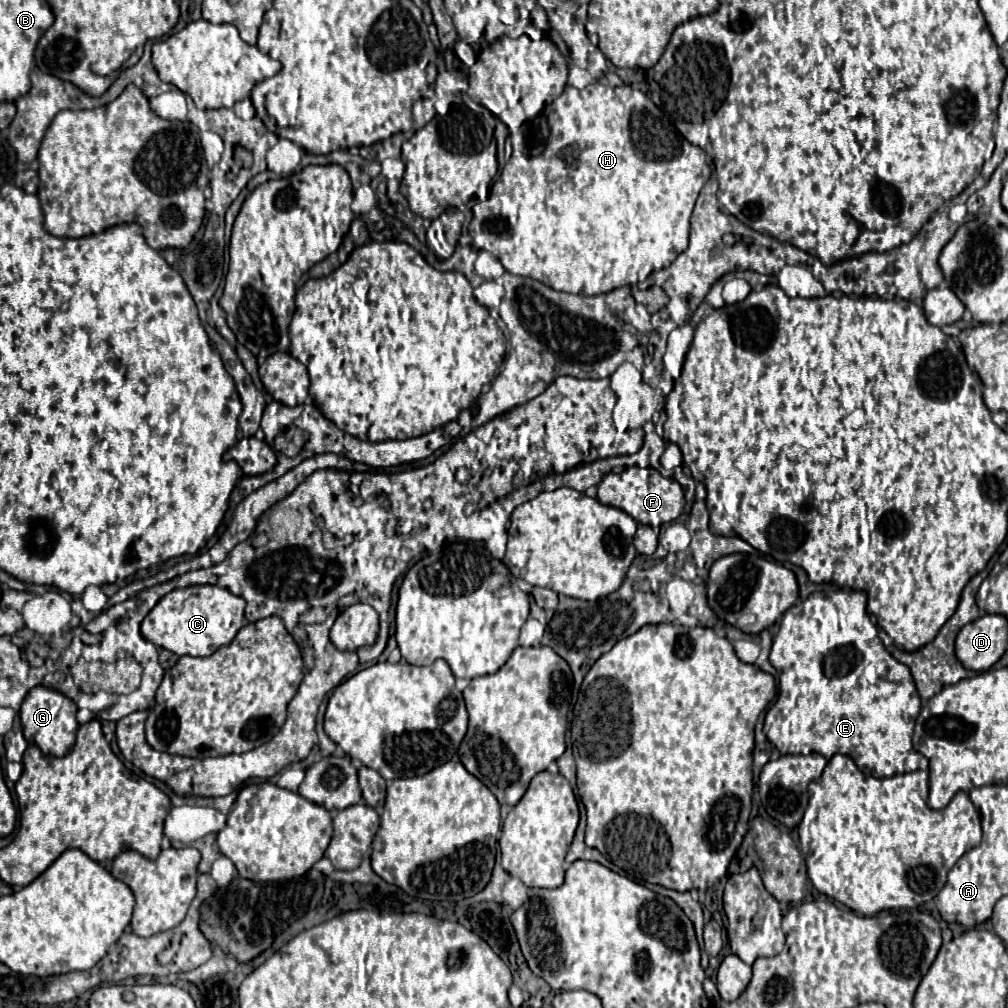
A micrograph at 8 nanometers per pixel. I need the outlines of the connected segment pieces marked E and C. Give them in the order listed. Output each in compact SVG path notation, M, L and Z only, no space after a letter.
M814 592L806 600L794 604L782 616L780 630L770 650L770 664L780 674L780 692L778 700L766 712L764 734L780 754L818 752L824 758L844 754L850 756L864 774L872 774L874 778L928 769L928 765L922 767L928 764L927 759L912 744L920 696L908 666L896 662L878 638L878 628L866 612L866 592Z
M188 586L166 594L142 620L140 632L152 644L166 648L178 656L210 656L218 648L228 646L244 626L246 602L218 586Z

